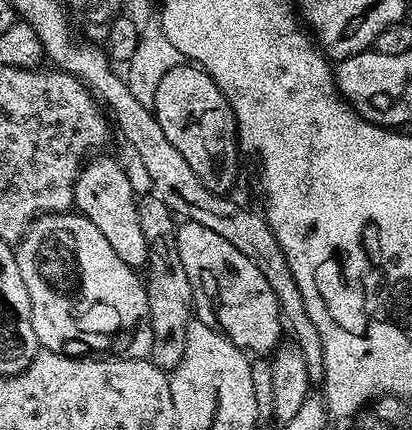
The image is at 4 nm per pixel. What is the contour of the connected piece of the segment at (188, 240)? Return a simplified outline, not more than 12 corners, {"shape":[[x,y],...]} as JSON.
{"shape":[[202,224],[177,225],[182,268],[241,350],[282,330],[264,273]]}

